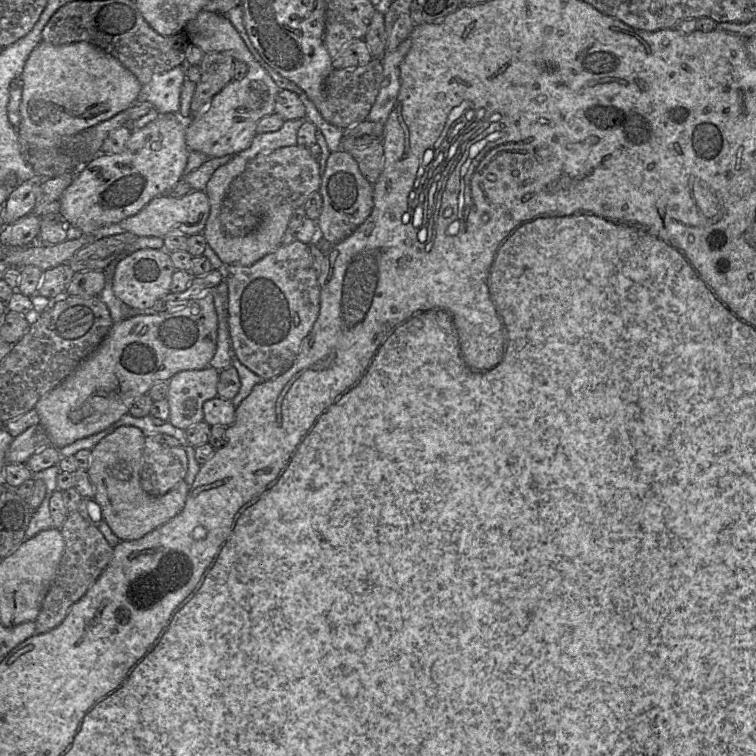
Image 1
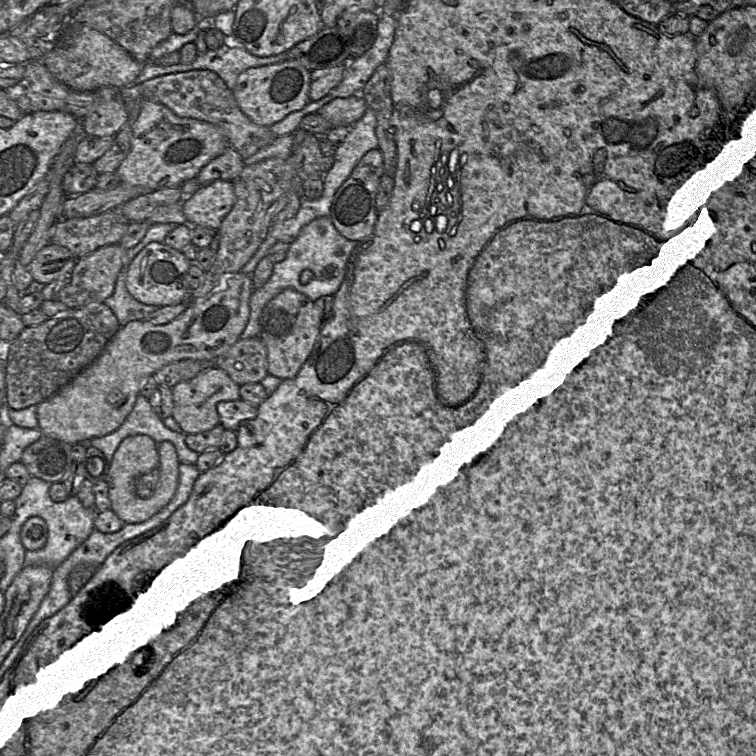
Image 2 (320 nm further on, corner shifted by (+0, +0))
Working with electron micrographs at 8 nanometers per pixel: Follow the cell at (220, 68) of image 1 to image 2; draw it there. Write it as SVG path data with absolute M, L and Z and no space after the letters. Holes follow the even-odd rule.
M227 146L219 156L202 167L195 178L201 186L206 186L216 180L232 182L244 167L240 154L231 146Z

